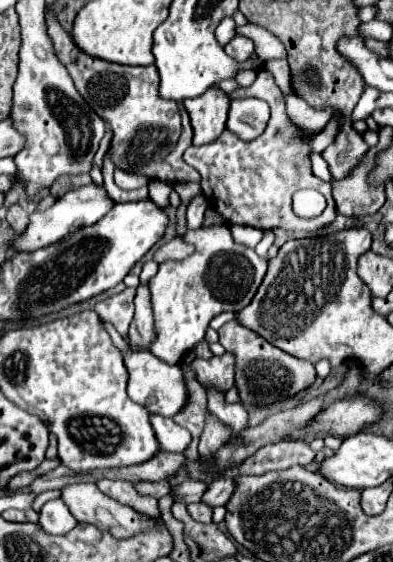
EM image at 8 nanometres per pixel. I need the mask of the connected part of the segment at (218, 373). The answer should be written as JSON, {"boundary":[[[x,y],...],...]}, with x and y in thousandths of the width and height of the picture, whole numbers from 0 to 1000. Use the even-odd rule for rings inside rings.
{"boundary":[[[567,628],[562,635],[537,635],[527,642],[496,639],[486,649],[517,685],[522,678],[542,678],[542,685],[562,685],[562,692],[583,696],[598,681],[598,635],[588,628]]]}

